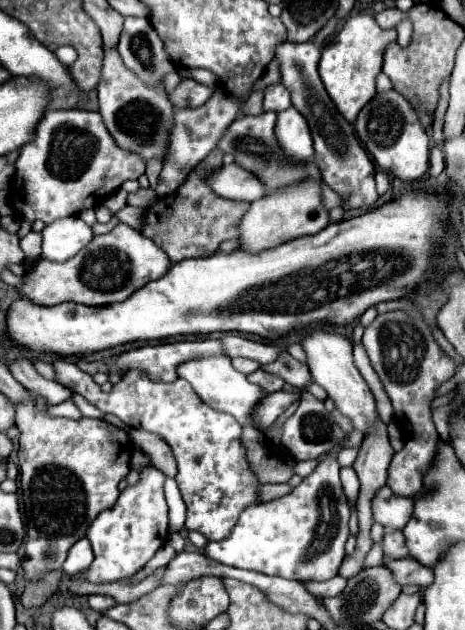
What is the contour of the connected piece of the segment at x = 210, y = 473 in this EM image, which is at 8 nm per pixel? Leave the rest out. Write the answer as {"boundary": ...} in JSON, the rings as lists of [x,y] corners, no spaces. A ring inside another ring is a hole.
{"boundary":[[[58,359],[52,367],[60,385],[68,387],[72,393],[80,393],[102,413],[112,413],[132,429],[144,429],[166,439],[178,461],[178,487],[188,509],[186,529],[196,529],[210,541],[222,541],[230,535],[238,515],[248,505],[258,503],[258,481],[238,441],[242,427],[228,413],[214,411],[206,405],[188,381],[176,379],[174,383],[156,383],[140,371],[130,371],[110,393],[104,393],[100,385],[74,363]]]}

